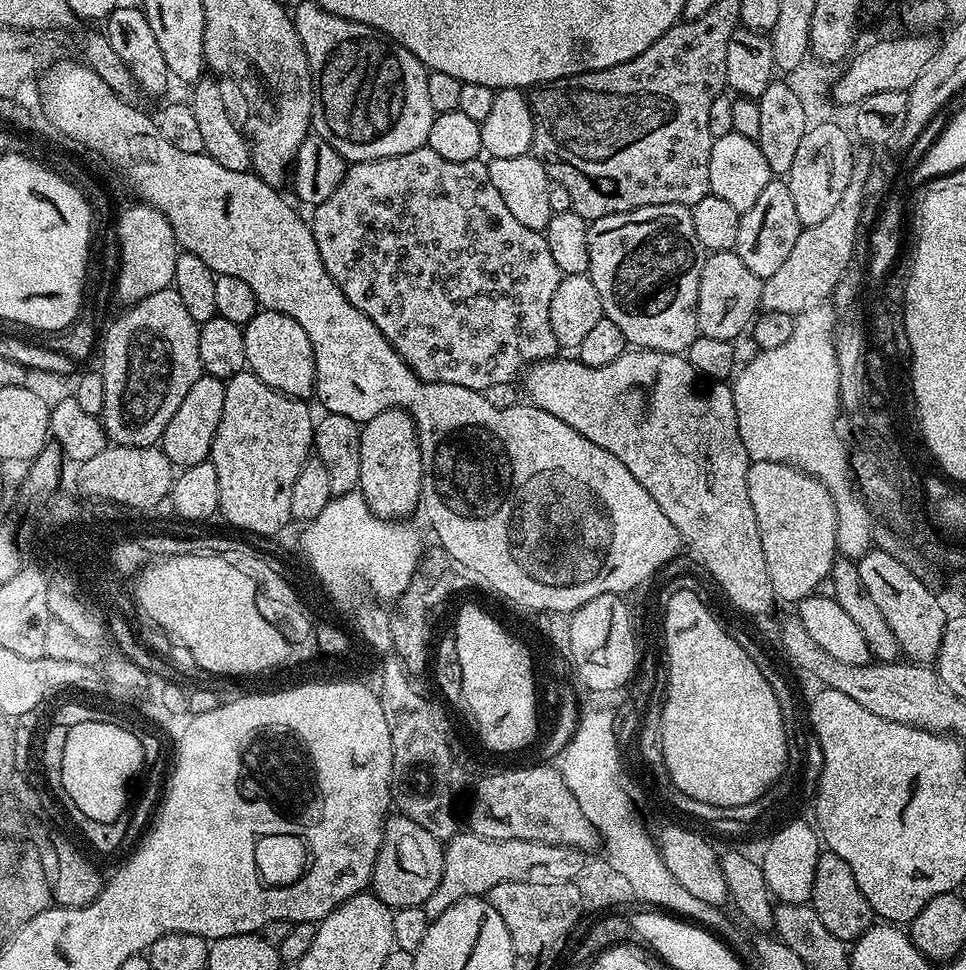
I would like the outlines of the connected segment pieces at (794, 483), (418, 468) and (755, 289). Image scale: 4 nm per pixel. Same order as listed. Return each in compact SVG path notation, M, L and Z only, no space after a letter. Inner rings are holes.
M753 460L749 463L746 486L750 490L750 506L754 506L754 518L758 518L758 534L762 538L762 554L766 554L766 574L770 574L770 586L772 587L773 597L777 601L785 600L786 603L792 604L792 606L799 605L800 601L815 593L818 582L831 577L832 564L838 559L836 551L836 507L832 501L832 494L821 480L806 474L800 468L795 468L782 462L762 462L761 460Z
M387 408L382 414L363 421L360 429L362 466L360 467L361 496L368 501L370 510L384 520L403 521L412 511L417 511L422 497L422 454L416 433L416 423L407 410Z
M714 252L704 257L702 278L698 282L698 302L696 303L696 327L699 335L706 338L722 338L735 341L749 331L761 311L763 280L743 264L742 258L731 252Z

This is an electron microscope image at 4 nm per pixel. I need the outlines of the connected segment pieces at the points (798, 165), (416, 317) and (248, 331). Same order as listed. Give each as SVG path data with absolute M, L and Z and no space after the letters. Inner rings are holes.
M831 122L813 124L809 127L808 131L804 133L802 143L798 146L798 154L794 158L794 166L790 166L786 177L788 189L794 198L796 213L801 225L805 228L815 226L817 222L824 221L834 211L834 206L838 206L838 202L842 199L842 194L846 191L846 186L848 185L852 161L854 159L854 147L852 148L853 137L850 135L850 132L850 137L848 137L847 130L839 128L837 124L836 122Z
M425 146L410 150L410 154L398 154L381 160L358 160L345 167L338 190L334 190L326 202L315 205L311 212L314 242L318 246L318 254L322 254L322 262L330 278L338 282L342 294L346 294L346 298L350 298L350 302L358 306L358 310L362 310L362 314L366 314L366 318L378 326L378 330L382 330L390 346L394 346L400 357L424 380L466 386L475 392L484 393L497 382L513 383L529 366L540 360L551 360L557 355L554 326L550 326L550 302L554 298L554 290L558 290L562 274L550 254L550 246L546 246L543 232L522 226L522 222L510 214L502 194L498 194L498 186L490 182L490 170L483 159L449 162Z
M257 311L249 324L243 325L246 342L246 368L266 386L278 390L287 396L308 398L316 387L316 367L314 366L314 350L310 346L310 338L306 338L306 330L281 312Z

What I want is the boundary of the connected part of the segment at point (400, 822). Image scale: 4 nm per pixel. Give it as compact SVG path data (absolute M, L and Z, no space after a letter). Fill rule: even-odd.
M401 814L389 815L388 819L384 821L384 841L380 846L380 853L374 862L372 871L370 890L373 894L382 902L386 902L386 906L393 910L406 906L423 908L426 898L430 898L430 894L434 894L435 887L442 880L443 869L444 844L410 818Z

